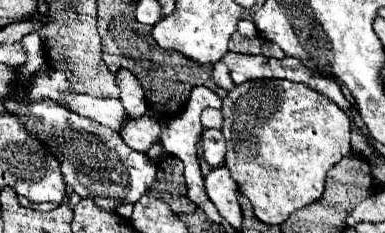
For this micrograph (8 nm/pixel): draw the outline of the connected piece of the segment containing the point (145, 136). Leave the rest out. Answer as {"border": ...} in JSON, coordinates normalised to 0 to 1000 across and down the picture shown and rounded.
{"border":[[[384,494],[364,511],[327,511],[312,554],[317,597],[353,648],[379,648],[416,588],[416,528]]]}

